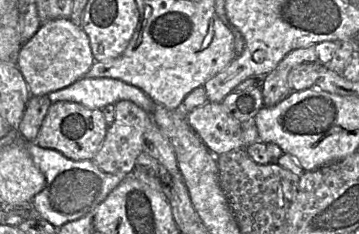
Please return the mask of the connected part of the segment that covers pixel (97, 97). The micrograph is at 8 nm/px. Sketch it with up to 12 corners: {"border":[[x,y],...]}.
{"border":[[84,77],[48,94],[89,110],[130,101],[151,116],[155,103],[112,78]]}

